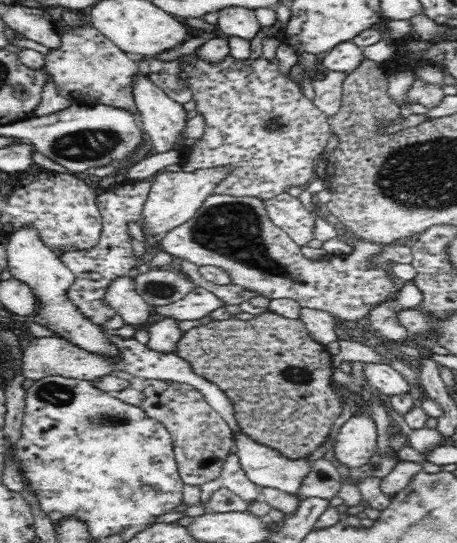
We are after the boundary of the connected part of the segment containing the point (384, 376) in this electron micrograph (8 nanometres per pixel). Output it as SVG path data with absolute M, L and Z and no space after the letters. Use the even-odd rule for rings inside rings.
M365 362L362 366L362 372L368 383L387 397L395 396L395 394L416 393L413 386L391 365Z

